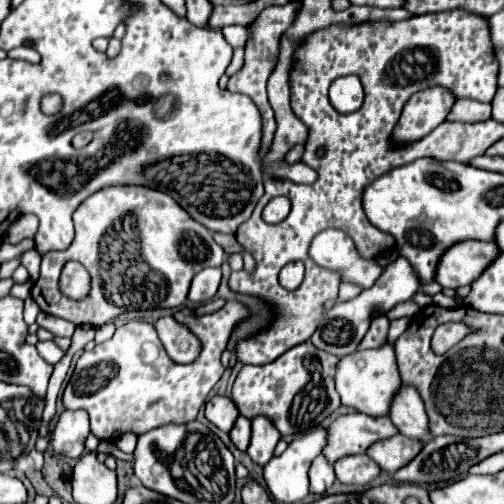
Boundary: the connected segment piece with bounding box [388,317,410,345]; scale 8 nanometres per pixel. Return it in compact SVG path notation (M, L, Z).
M402 317L402 319L396 319L396 321L390 321L390 329L388 329L388 341L390 341L392 345L394 345L396 337L398 337L398 335L402 335L402 333L406 331L408 323L410 323L410 319L408 319L408 317Z

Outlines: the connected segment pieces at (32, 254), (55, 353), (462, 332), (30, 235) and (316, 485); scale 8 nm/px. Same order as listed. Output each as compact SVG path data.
M30 249L22 255L22 265L28 269L30 277L36 281L38 279L38 271L40 271L40 255L36 253L36 249Z
M38 341L36 343L36 349L38 353L48 361L48 363L58 363L62 357L64 357L64 351L54 343L54 341Z
M446 323L446 325L440 325L434 331L434 337L432 337L432 351L446 353L450 347L460 343L470 331L472 331L472 327L468 327L466 323Z
M22 215L18 221L14 221L10 225L10 229L4 235L4 241L12 243L12 245L18 245L24 239L34 239L36 231L38 231L36 215Z
M324 455L316 457L310 467L310 491L316 495L322 495L332 483L334 483L334 467L326 461Z

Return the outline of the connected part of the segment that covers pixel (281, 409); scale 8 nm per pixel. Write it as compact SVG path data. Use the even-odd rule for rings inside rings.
M306 341L280 355L274 363L262 367L244 365L234 381L232 401L236 403L240 415L248 419L256 415L272 419L282 435L304 433L320 425L334 409L340 407L340 397L336 395L332 379L334 373L336 357L318 351L310 341Z

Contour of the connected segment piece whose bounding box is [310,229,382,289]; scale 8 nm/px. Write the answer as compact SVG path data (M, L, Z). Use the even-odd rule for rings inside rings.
M340 229L320 231L310 245L310 257L320 267L338 271L342 283L354 283L362 289L370 289L382 271L374 259L364 259L354 241Z

